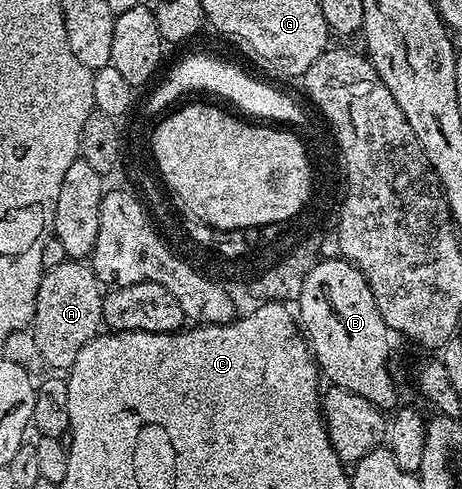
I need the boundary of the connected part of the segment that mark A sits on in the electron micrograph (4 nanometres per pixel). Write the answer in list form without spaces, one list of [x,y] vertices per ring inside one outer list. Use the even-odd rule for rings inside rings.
[[[67,259],[66,261],[60,263],[59,266],[52,267],[51,269],[45,270],[42,275],[42,282],[38,288],[38,294],[34,300],[34,320],[32,322],[32,332],[34,338],[36,339],[36,347],[40,347],[40,355],[42,356],[43,362],[47,366],[51,365],[51,370],[54,371],[66,371],[69,370],[70,366],[74,364],[76,355],[79,351],[88,344],[93,337],[99,336],[100,330],[103,328],[104,322],[102,320],[102,299],[104,296],[104,286],[101,281],[99,281],[98,276],[95,275],[93,269],[90,268],[89,264],[82,259]]]

